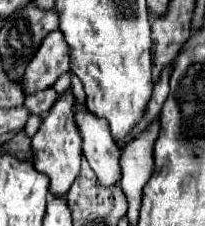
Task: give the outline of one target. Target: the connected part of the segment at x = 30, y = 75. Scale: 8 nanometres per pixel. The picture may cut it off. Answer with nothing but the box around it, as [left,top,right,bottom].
[24,29,70,91]

